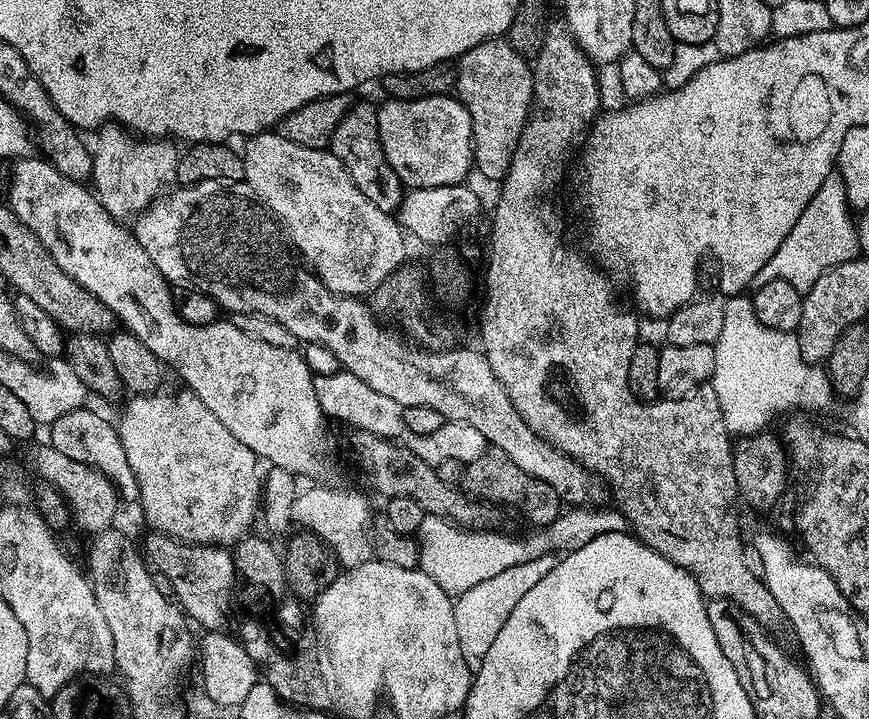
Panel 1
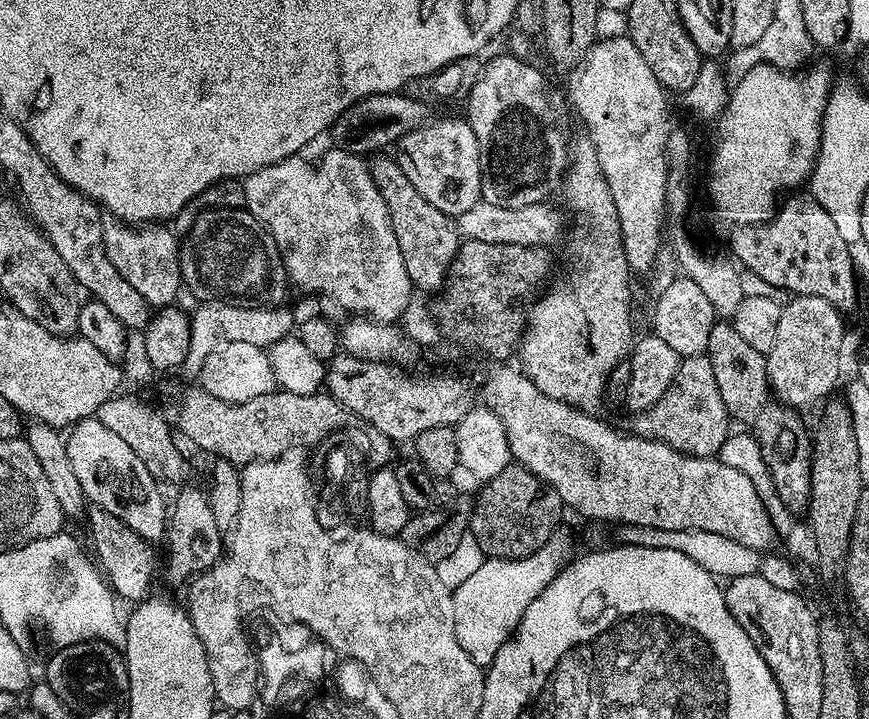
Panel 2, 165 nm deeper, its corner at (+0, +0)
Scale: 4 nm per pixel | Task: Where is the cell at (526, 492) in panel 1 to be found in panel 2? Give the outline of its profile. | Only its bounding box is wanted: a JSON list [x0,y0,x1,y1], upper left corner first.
[468,462,566,560]

